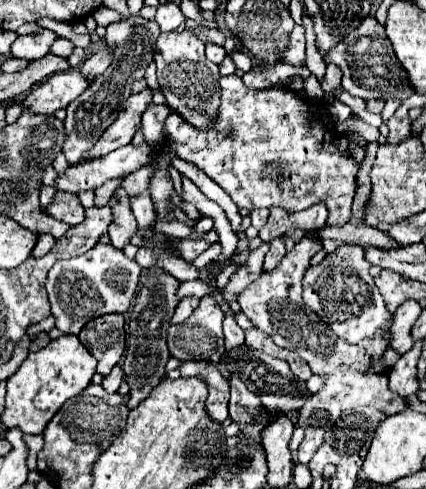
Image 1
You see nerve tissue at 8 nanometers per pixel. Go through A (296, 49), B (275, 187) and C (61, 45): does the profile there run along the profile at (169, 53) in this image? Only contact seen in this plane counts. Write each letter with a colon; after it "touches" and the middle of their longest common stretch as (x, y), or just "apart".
A: apart
B: touches (212, 120)
C: apart

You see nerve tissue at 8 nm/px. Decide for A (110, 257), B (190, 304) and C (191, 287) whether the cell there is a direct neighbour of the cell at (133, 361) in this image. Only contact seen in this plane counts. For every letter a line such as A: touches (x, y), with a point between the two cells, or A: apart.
A: touches (137, 293)
B: touches (173, 312)
C: touches (177, 291)

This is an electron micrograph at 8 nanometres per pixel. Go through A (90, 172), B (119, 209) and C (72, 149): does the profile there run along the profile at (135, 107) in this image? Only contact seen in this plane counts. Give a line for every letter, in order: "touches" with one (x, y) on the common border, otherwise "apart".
A: touches (107, 153)
B: apart
C: touches (109, 125)

